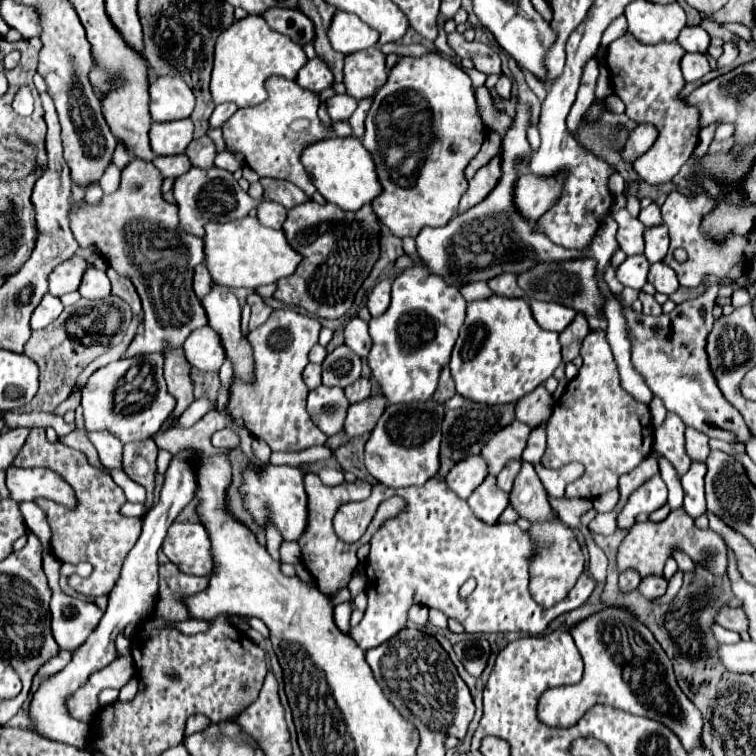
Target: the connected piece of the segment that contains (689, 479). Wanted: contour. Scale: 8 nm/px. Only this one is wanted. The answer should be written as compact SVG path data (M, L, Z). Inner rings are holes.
M692 462L690 470L682 476L682 488L684 488L684 510L688 516L698 518L706 512L706 500L704 500L704 474L706 464Z

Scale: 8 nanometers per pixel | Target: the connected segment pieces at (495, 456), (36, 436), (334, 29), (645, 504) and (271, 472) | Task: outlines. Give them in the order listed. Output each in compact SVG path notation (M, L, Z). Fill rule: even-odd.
M516 420L504 430L492 434L484 450L480 452L480 456L488 462L488 476L500 474L500 470L506 466L506 462L510 462L510 458L520 458L528 436L530 436L528 426Z
M32 428L28 434L28 442L20 448L18 456L14 458L14 466L32 468L32 466L46 466L62 474L66 482L74 488L78 496L76 510L66 510L64 506L58 506L50 500L36 500L36 504L46 512L48 524L52 530L50 548L52 554L60 562L78 564L78 562L90 562L94 566L94 572L90 578L70 576L68 584L84 594L84 596L106 596L114 588L114 584L120 578L120 566L124 558L128 556L128 550L136 544L136 538L140 536L140 518L126 518L120 514L120 508L126 504L126 496L122 488L112 480L110 474L100 472L98 468L92 468L84 456L84 452L74 450L60 440L50 442L46 438L44 428Z
M336 12L328 28L328 40L332 48L342 54L352 54L370 48L378 44L378 38L380 34L376 34L376 30L364 24L356 14L348 12Z
M660 476L646 480L640 490L634 490L618 516L620 528L630 528L638 514L652 514L654 510L662 508L667 502L668 490Z
M264 464L262 468L258 466L244 466L242 470L242 476L244 476L244 482L240 486L240 496L244 500L244 508L252 514L254 522L266 530L268 526L276 526L278 532L282 534L284 540L298 540L306 528L306 516L308 516L308 510L306 510L306 492L304 492L304 474L300 472L300 468L294 468L294 466L276 466L276 464Z

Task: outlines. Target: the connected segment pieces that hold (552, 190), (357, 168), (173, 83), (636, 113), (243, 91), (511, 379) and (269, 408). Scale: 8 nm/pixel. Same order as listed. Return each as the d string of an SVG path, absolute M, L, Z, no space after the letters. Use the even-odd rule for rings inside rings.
M532 172L518 178L514 184L514 206L526 220L536 220L560 196L562 178L540 178Z
M324 138L314 142L300 156L304 170L310 174L316 190L332 204L344 210L360 210L364 204L370 204L382 190L378 184L378 176L374 170L374 162L370 152L362 146L358 138Z
M158 76L150 82L150 116L154 122L182 120L194 110L194 94L182 78Z
M630 32L614 40L606 52L606 66L612 76L612 88L614 94L626 104L626 116L634 122L650 122L660 132L652 148L634 162L640 180L646 180L648 184L670 182L688 162L698 142L698 110L684 104L678 96L684 86L684 78L680 72L680 60L684 54L686 52L678 42L648 46L640 44Z
M246 16L236 20L224 34L218 36L214 48L214 68L210 80L210 92L214 104L234 102L238 108L260 104L266 98L264 80L270 76L284 76L294 80L298 70L306 64L306 54L302 46L292 42L288 36L268 28L262 16Z
M490 296L468 302L466 320L452 350L450 370L456 392L480 404L510 404L540 386L562 364L558 334L542 330L522 298Z
M274 310L270 318L256 330L248 334L248 340L254 348L254 360L256 360L256 382L246 384L232 378L230 388L230 412L236 418L242 418L246 428L256 436L262 438L274 452L300 452L312 446L326 444L328 436L310 420L306 412L306 396L308 388L302 380L302 370L308 364L308 352L318 342L320 322L316 318L310 318L306 314L298 314L294 310Z

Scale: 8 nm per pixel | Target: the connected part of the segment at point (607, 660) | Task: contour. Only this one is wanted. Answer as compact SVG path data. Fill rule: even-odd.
M608 608L590 616L570 630L582 658L584 678L574 686L558 686L546 690L539 698L537 712L541 722L550 728L568 728L594 704L608 704L634 716L654 718L678 734L684 750L700 746L702 714L678 688L672 662L654 640L652 632L632 614Z

